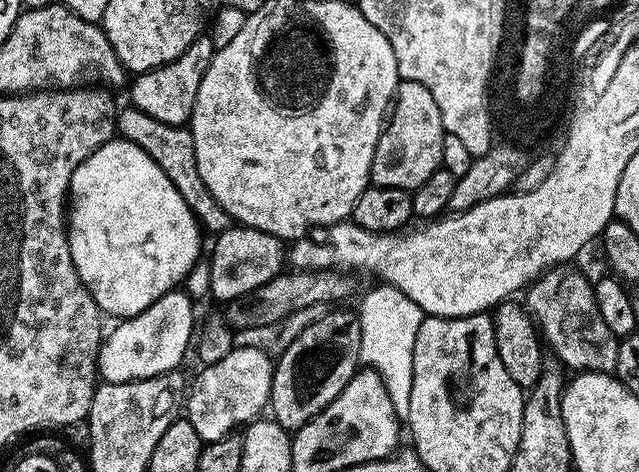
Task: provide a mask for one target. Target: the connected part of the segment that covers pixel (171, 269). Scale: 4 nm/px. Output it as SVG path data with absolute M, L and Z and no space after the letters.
M116 138L105 142L105 146L93 150L93 154L73 170L66 217L73 266L89 294L93 294L100 313L108 317L136 316L153 306L157 298L178 289L182 285L179 283L194 270L203 248L205 232L199 227L193 210L189 210L185 198L181 198L177 186L169 182L169 174L131 140Z

